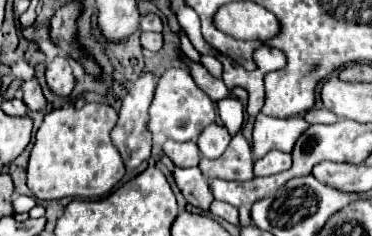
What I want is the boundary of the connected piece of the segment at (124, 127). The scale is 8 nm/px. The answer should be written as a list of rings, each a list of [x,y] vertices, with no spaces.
[[[143,72],[133,82],[133,86],[127,90],[121,110],[119,110],[119,122],[111,132],[111,138],[113,138],[115,146],[119,148],[127,168],[137,168],[143,160],[147,160],[151,156],[151,132],[147,132],[147,110],[153,100],[153,90],[155,90],[153,72]]]

